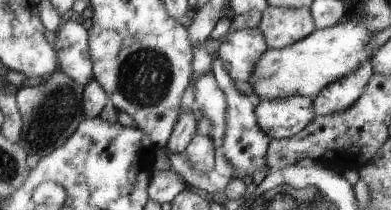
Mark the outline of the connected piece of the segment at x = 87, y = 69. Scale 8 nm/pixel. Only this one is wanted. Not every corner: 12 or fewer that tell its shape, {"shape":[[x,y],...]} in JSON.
{"shape":[[69,20],[54,42],[62,71],[85,86],[95,77],[89,30]]}

